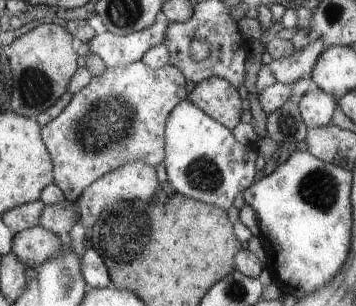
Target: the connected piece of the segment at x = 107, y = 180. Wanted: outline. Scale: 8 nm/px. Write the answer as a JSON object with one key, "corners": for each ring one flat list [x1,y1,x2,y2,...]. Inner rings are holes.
{"corners":[[132,161,103,174,102,177,97,178,90,186,87,186,85,192,77,200,77,213,80,216,80,222,88,230,104,209,114,206,118,201,143,200,148,202,153,197,154,192,158,190,158,186,160,186,158,182,160,180,156,178,156,170,149,163,142,161]]}

